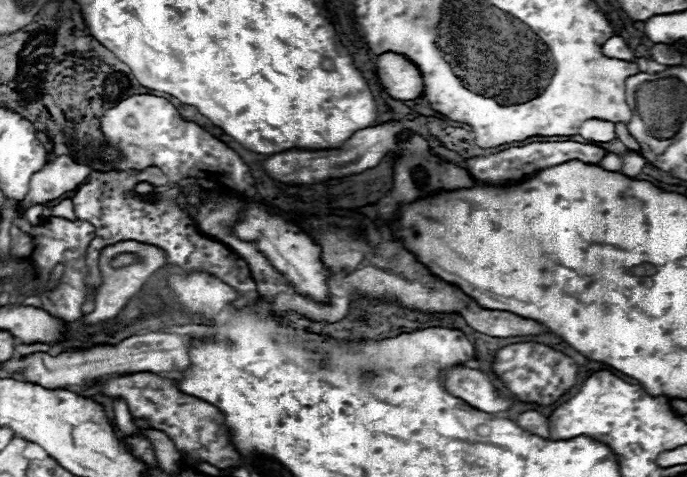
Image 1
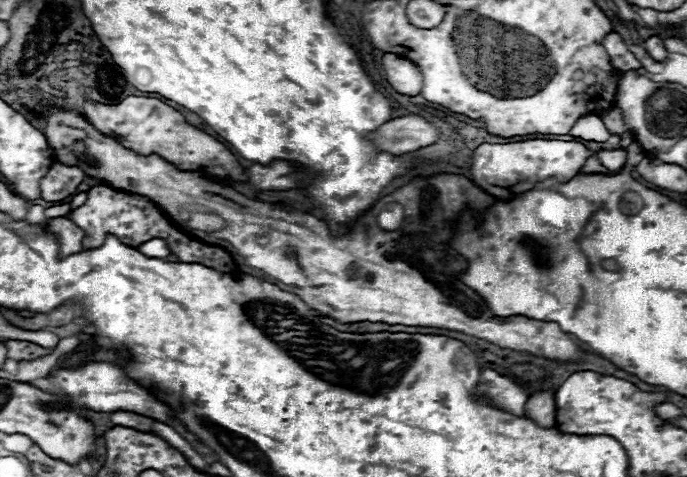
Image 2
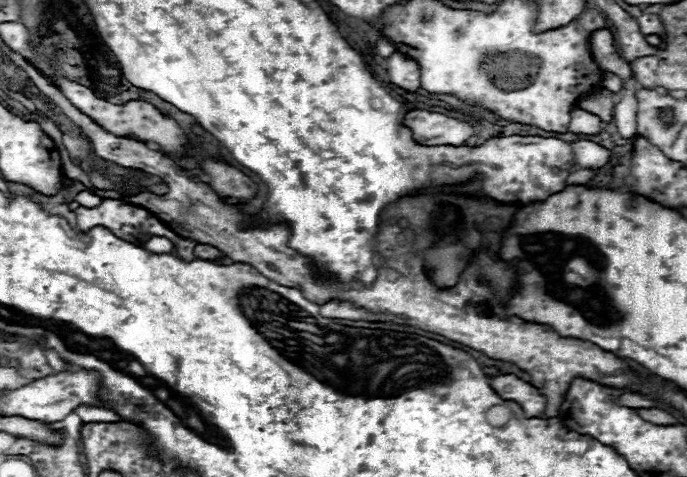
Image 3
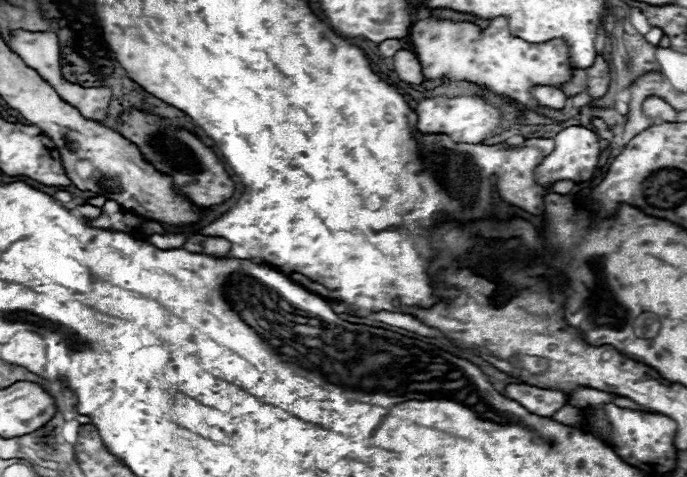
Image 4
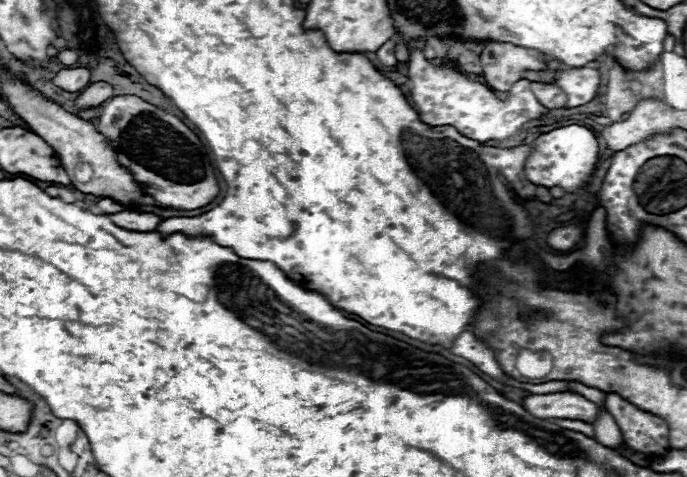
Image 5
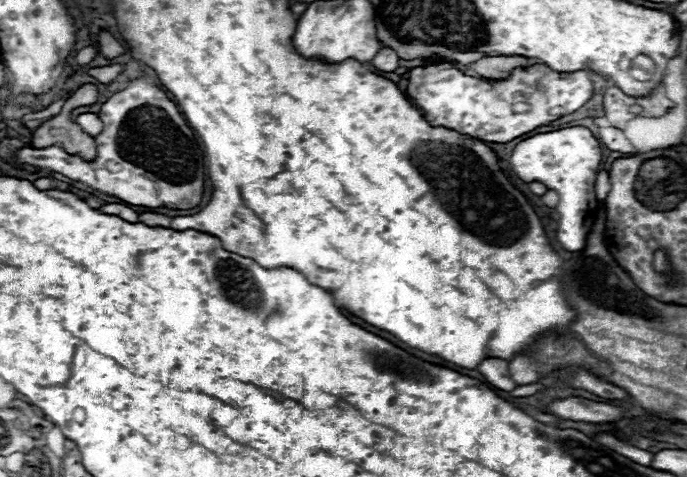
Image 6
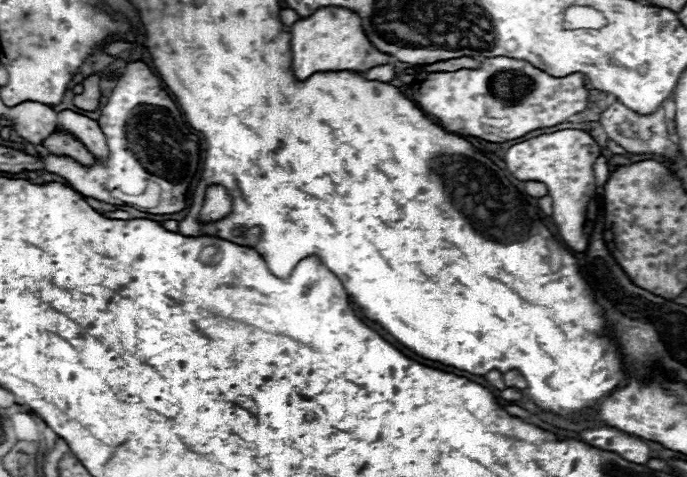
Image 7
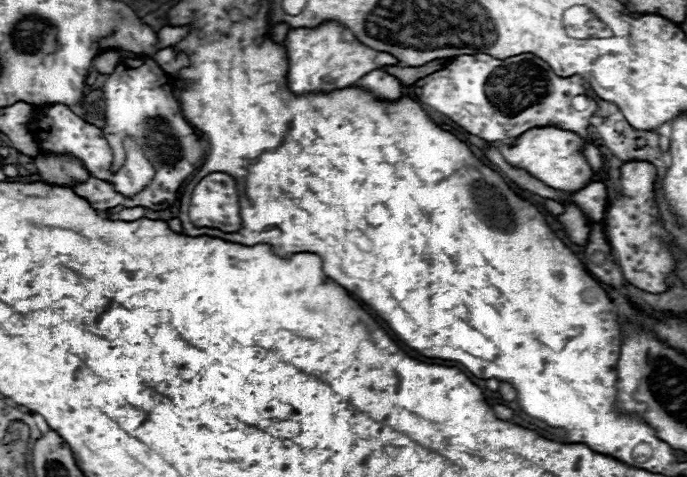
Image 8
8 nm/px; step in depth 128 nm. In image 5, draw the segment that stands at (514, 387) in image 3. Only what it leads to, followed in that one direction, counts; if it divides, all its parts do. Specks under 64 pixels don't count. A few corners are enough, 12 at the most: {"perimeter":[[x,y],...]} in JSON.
{"perimeter":[[528,394],[536,418],[592,422],[596,404],[580,394]]}

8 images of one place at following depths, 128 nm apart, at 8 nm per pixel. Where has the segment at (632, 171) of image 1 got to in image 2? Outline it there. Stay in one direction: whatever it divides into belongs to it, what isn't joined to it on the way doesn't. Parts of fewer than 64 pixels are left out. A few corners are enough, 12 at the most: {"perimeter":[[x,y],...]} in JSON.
{"perimeter":[[626,148],[600,150],[600,162],[614,170],[626,166]]}

